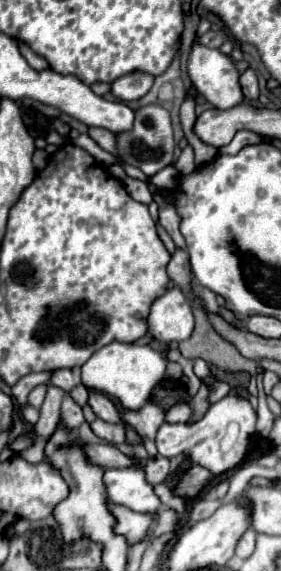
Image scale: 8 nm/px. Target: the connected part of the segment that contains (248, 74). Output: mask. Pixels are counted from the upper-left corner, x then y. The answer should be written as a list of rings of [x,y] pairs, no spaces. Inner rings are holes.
[[[246,69],[246,71],[240,75],[240,83],[242,83],[242,91],[244,91],[246,99],[250,99],[250,101],[258,101],[258,97],[260,97],[260,89],[258,89],[256,73],[254,73],[252,69]]]

